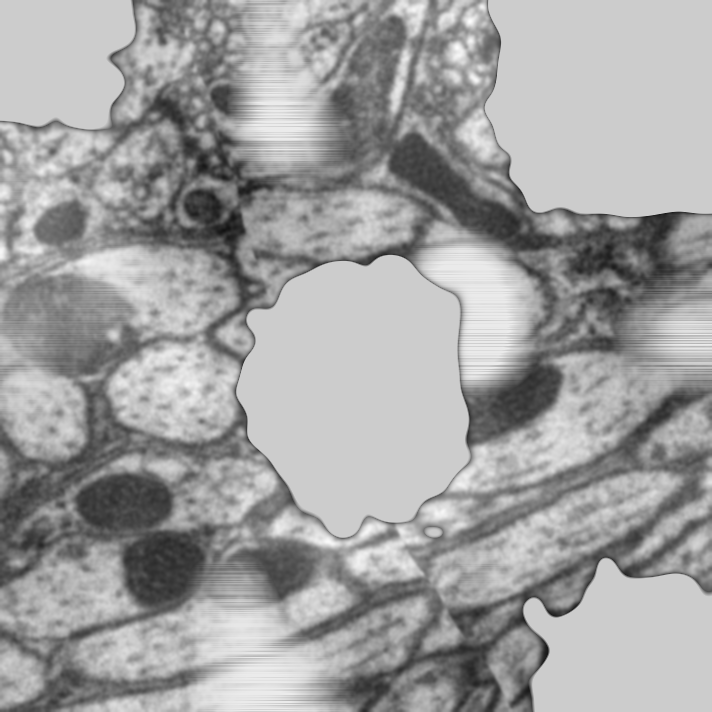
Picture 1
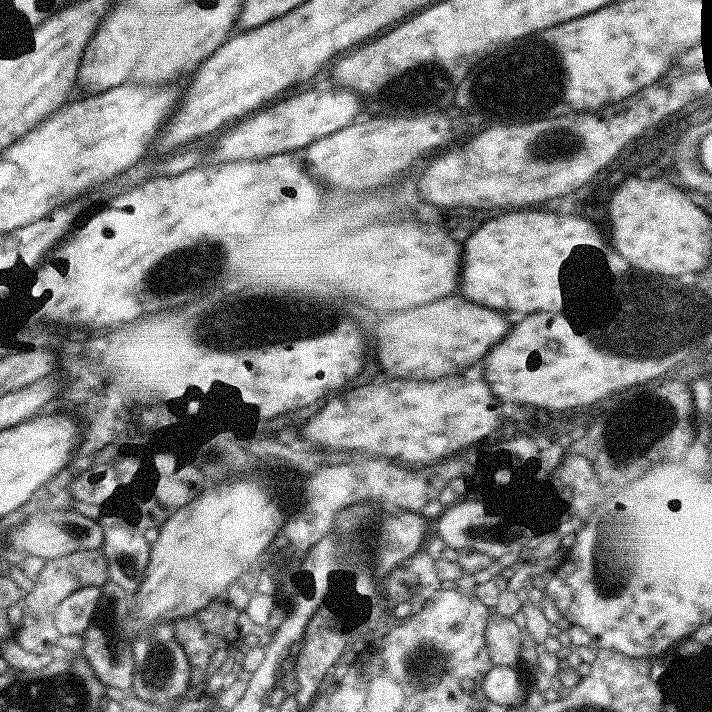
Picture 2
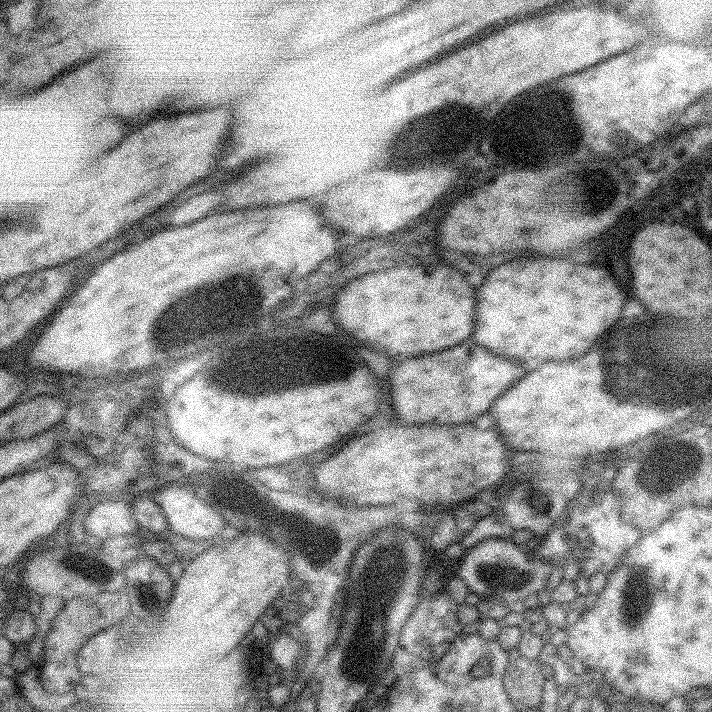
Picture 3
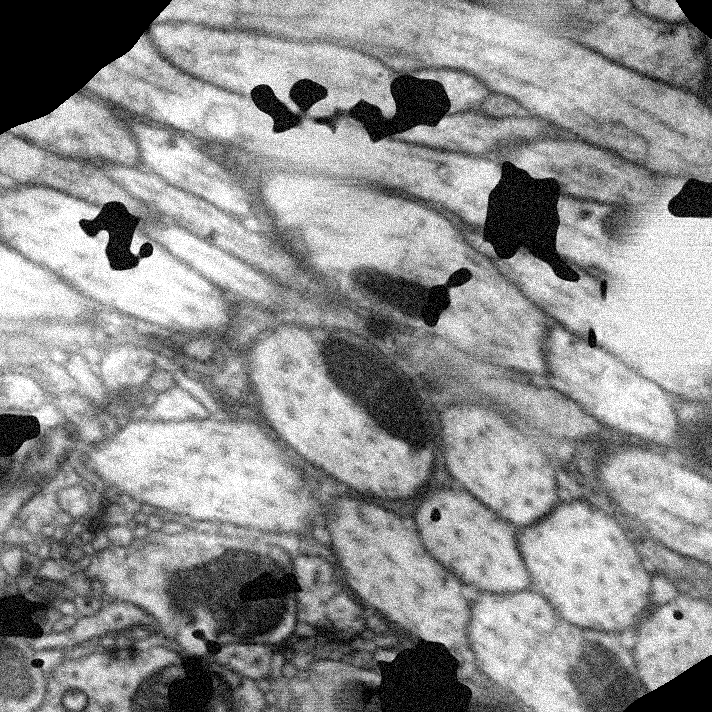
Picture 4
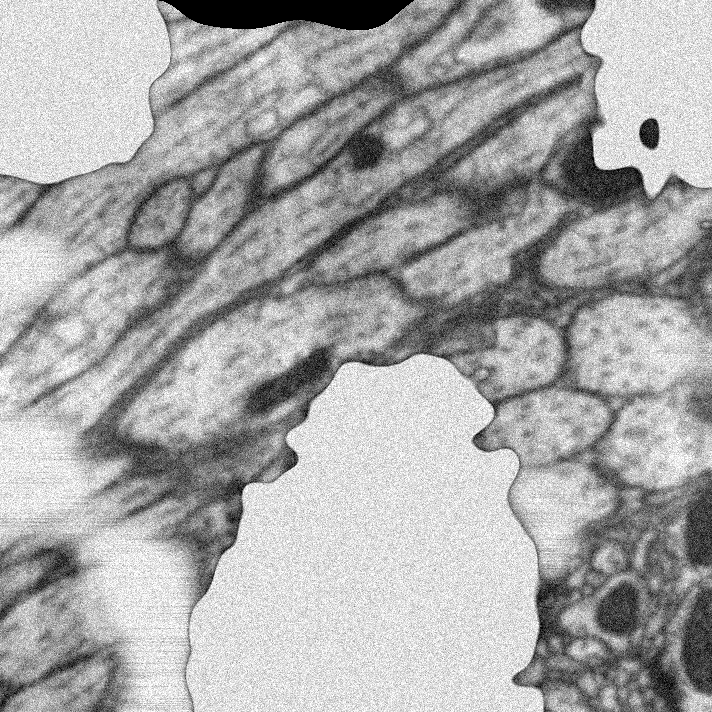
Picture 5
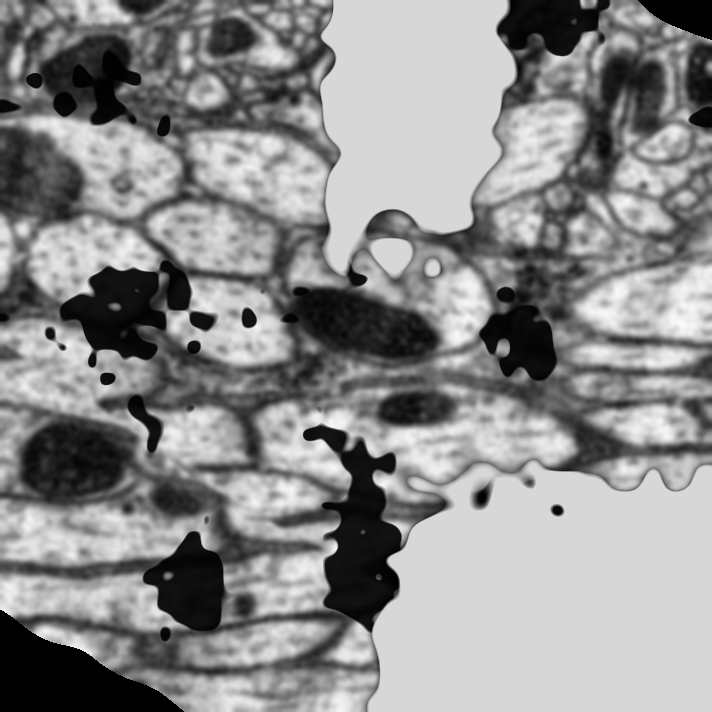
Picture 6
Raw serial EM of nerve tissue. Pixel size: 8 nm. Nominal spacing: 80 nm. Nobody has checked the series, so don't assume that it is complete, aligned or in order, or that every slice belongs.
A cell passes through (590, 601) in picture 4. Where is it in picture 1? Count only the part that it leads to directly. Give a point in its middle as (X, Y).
(191, 392)

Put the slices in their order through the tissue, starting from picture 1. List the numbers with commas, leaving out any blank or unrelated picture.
1, 3, 2, 6, 5, 4

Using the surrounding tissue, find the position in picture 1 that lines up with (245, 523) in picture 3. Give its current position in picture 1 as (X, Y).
(481, 190)

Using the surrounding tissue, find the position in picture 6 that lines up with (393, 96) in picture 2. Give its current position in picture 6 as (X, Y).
(202, 500)

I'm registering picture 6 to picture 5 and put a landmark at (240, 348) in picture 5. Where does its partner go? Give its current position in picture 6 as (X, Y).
(412, 468)

